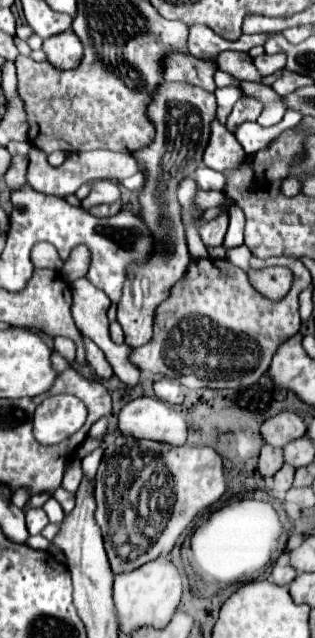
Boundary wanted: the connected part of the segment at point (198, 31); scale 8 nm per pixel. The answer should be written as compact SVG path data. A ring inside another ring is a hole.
M192 25L190 37L188 37L188 47L194 57L210 59L210 57L218 55L220 51L250 51L254 45L264 45L266 39L268 39L268 33L242 35L238 41L226 41L206 25Z

